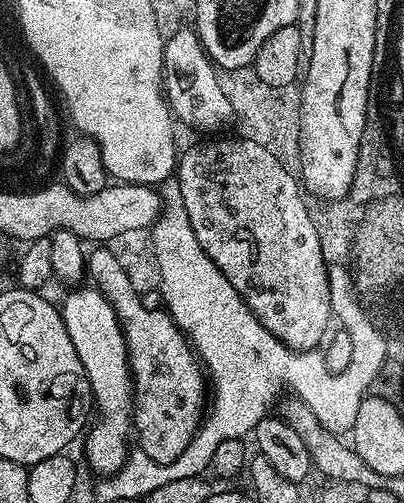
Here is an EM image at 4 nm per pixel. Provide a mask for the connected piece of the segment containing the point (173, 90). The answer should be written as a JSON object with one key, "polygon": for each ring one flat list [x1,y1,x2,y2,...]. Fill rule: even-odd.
{"polygon":[[180,28,179,30,175,31,173,35,165,38,165,69,163,71,163,89,165,92,165,101,169,103,170,111,174,119,176,119,180,125,182,122,183,125,190,126,190,128,193,130,217,130,213,132,221,132,224,131,221,129,223,129,229,121,231,123,234,121,235,117,231,102,228,100,228,96,225,94,225,88,222,79,217,79,216,73,218,74,218,71,215,69,213,62,210,60,208,52,203,48,203,44,199,40,196,29,189,28,189,30,186,30,186,28]]}

